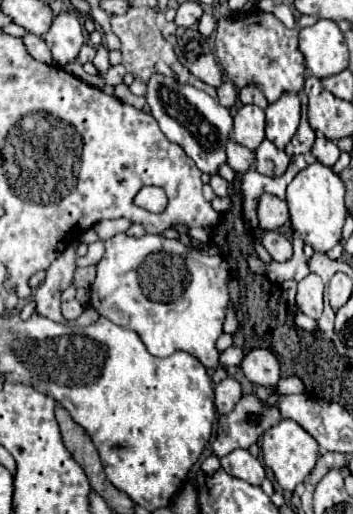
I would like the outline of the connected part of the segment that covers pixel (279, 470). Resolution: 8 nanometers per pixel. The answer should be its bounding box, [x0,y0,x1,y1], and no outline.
[261,419,319,493]

